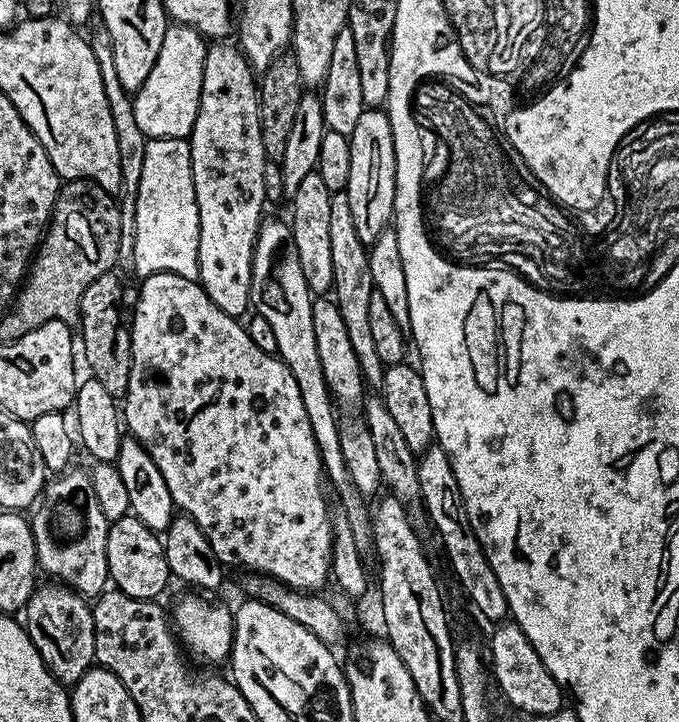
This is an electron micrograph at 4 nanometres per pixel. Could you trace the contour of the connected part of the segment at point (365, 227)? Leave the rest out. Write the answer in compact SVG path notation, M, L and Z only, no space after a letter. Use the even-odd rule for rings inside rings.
M365 110L350 137L350 182L347 191L354 227L363 244L370 246L393 223L394 213L394 138L390 118L384 110Z

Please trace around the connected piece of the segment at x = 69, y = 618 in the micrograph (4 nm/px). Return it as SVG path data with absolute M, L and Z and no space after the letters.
M59 582L41 583L32 592L32 597L22 609L22 620L28 629L28 636L34 642L42 662L50 671L55 680L65 686L75 685L76 681L93 667L96 651L94 650L94 618L92 617L92 604L79 592L75 592L67 584Z

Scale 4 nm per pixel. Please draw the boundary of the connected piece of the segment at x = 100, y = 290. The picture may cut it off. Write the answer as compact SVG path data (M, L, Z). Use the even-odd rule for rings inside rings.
M110 271L96 278L82 294L82 302L79 303L78 336L80 350L81 353L82 350L84 352L91 377L102 382L111 397L122 400L129 388L132 339L129 327L125 323L122 324L122 314L118 306L122 302L122 284L116 275L115 271Z

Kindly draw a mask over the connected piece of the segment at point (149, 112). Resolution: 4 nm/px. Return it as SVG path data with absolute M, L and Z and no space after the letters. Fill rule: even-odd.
M178 23L168 27L166 38L162 38L162 50L158 50L158 62L154 62L154 70L150 70L132 101L134 119L144 136L154 140L183 140L191 135L200 108L205 51L205 37L195 28Z

